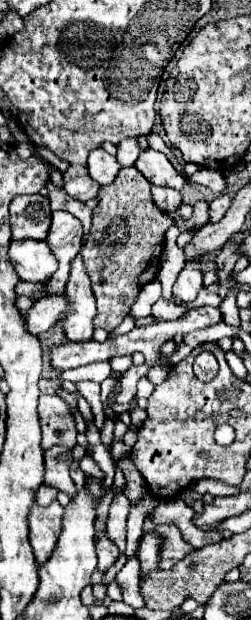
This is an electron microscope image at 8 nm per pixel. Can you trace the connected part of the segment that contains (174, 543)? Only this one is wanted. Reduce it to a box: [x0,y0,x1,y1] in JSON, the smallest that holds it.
[155,524,195,570]

